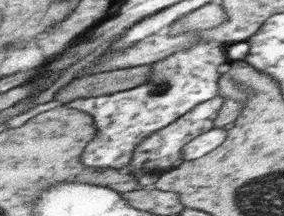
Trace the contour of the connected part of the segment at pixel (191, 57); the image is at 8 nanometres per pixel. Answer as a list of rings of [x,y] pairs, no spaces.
[[[202,31],[194,32],[196,32],[194,49],[182,49],[184,53],[176,53],[166,61],[154,63],[150,81],[146,81],[144,85],[111,95],[77,99],[66,105],[69,109],[93,117],[93,125],[97,129],[97,136],[82,152],[82,165],[128,172],[126,168],[131,165],[138,145],[190,113],[199,104],[219,96],[218,81],[221,79],[222,70],[229,64],[228,53],[224,53],[220,45],[212,47],[206,45],[208,41],[200,41],[198,32]]]

